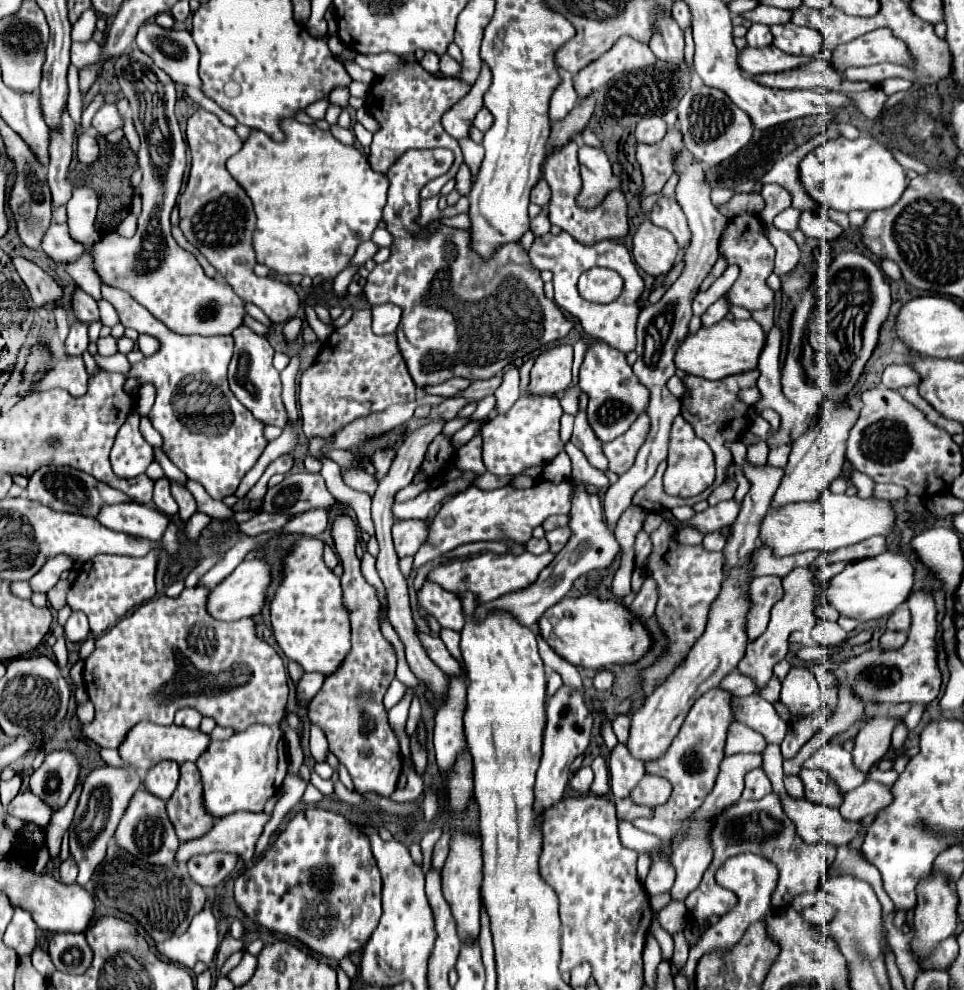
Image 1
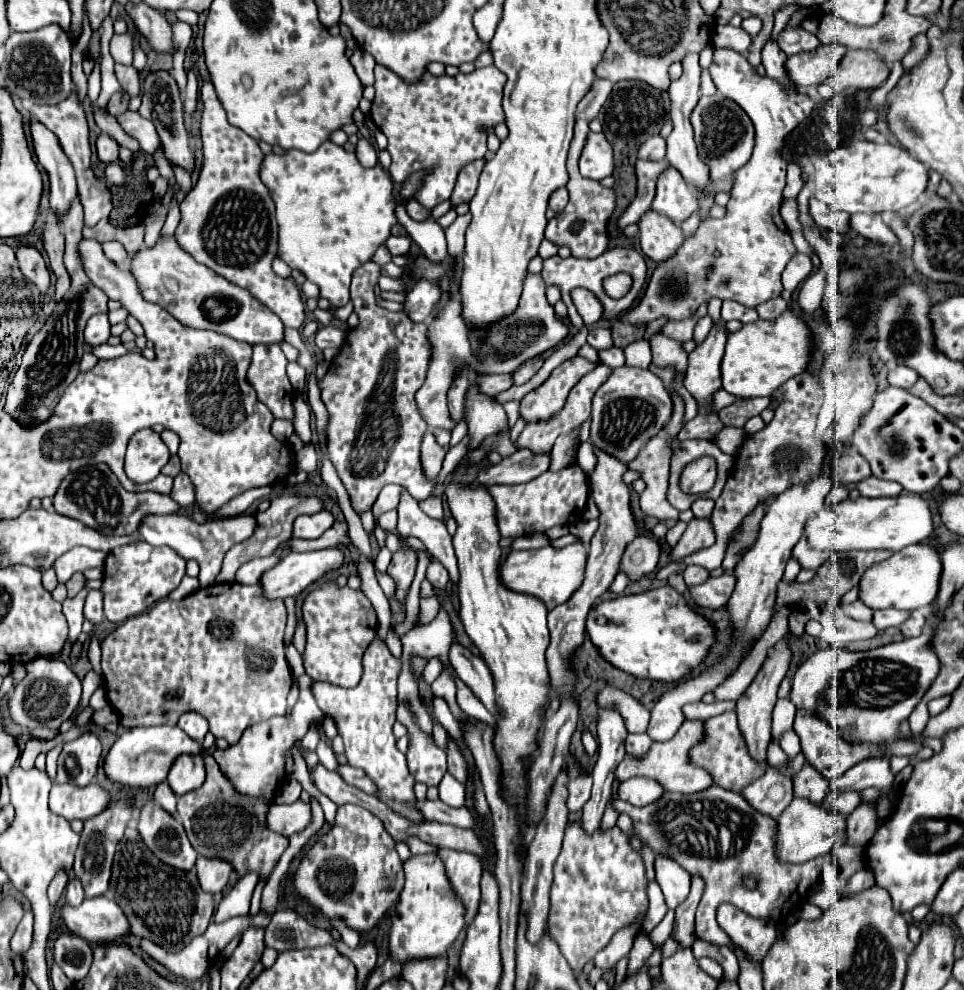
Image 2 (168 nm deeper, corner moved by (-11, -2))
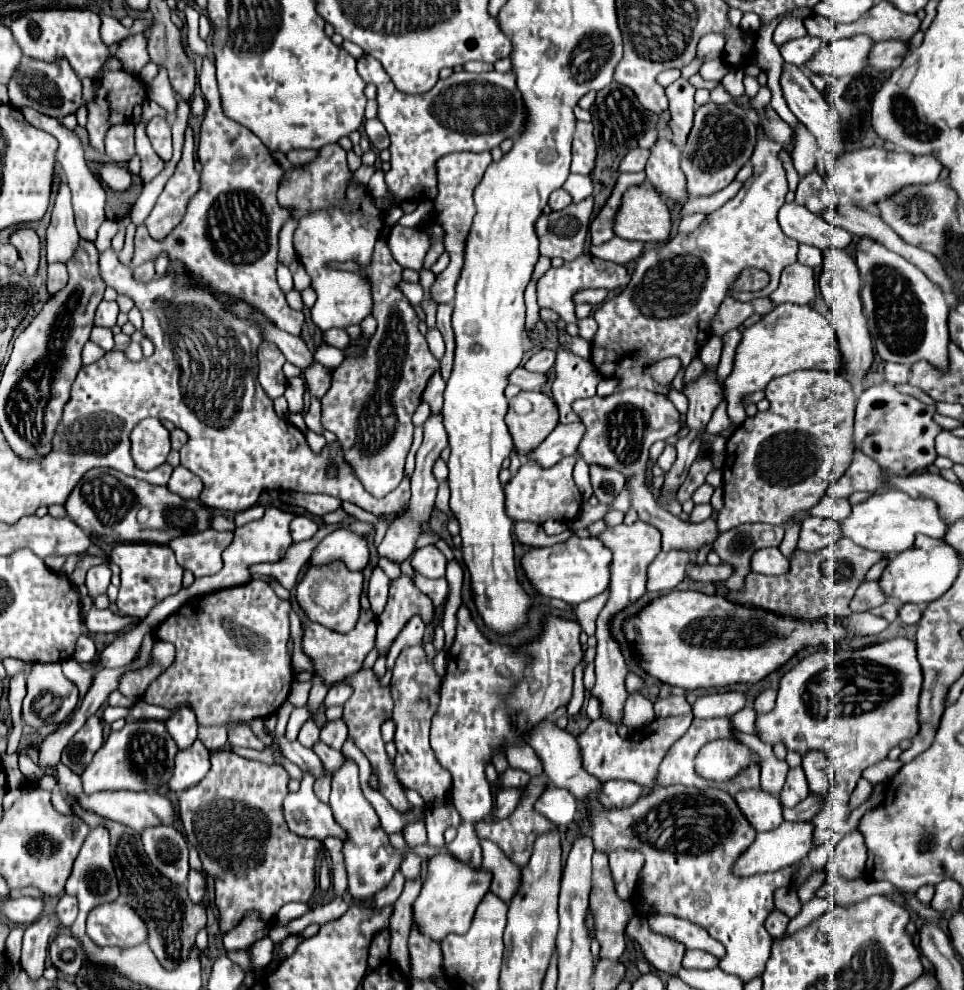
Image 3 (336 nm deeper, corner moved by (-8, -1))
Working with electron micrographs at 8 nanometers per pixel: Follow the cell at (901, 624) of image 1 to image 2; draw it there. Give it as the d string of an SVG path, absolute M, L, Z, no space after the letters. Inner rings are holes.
M882 609L882 611L874 611L872 623L874 623L878 629L888 629L888 627L898 627L898 625L902 625L908 617L910 617L908 611Z

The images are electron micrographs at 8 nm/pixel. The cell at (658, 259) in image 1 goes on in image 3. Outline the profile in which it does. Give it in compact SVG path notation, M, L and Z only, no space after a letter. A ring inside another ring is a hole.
M649 184L629 188L615 218L615 234L639 242L667 242L671 216L665 200Z

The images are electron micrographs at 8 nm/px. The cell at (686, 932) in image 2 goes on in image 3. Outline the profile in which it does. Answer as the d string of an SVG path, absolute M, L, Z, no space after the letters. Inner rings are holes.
M635 916L627 924L629 938L637 940L641 944L641 950L645 958L661 972L677 974L681 970L681 960L685 956L685 944L677 942L671 936L655 934L647 926L647 920L643 916Z

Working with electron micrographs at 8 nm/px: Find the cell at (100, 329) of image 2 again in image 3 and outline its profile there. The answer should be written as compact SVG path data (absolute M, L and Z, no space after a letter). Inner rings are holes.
M101 302L97 312L95 312L95 320L93 324L95 326L103 326L103 328L113 328L115 322L117 322L117 314L119 314L119 308L117 308L117 302Z

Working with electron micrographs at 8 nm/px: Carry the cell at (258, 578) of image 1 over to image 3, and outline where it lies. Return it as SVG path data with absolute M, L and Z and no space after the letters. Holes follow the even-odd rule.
M335 530L319 542L307 564L325 566L325 564L341 562L349 570L363 570L367 566L367 560L369 560L367 540L347 530Z

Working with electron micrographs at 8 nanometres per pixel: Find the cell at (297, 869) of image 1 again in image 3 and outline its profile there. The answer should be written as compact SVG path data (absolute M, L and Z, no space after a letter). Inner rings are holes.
M345 760L343 768L339 768L333 774L333 782L331 782L331 810L335 816L335 822L345 830L345 840L343 840L343 860L345 860L345 870L347 870L347 890L353 898L353 902L357 904L365 904L371 902L375 898L375 894L379 890L383 890L395 876L395 872L399 870L403 858L409 853L419 855L422 859L431 859L437 854L448 853L446 847L440 849L431 848L424 844L417 847L410 847L408 852L405 850L397 850L391 846L389 836L385 834L385 830L381 828L379 816L373 810L373 806L365 800L361 788L359 788L359 778L357 778L357 766L349 760Z

